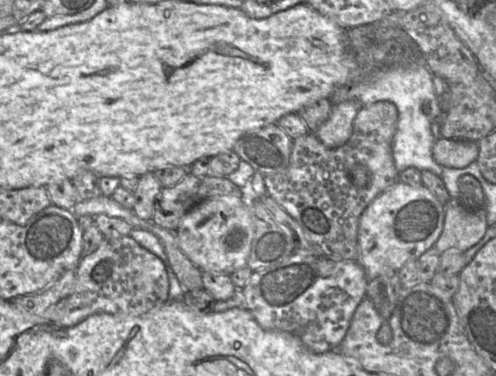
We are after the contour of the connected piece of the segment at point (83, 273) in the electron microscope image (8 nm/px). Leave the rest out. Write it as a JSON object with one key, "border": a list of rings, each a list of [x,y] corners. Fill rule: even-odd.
{"border":[[[129,235],[104,237],[94,252],[83,253],[76,268],[73,291],[51,321],[58,327],[71,327],[100,312],[141,316],[168,300],[169,279],[159,257],[143,248]]]}

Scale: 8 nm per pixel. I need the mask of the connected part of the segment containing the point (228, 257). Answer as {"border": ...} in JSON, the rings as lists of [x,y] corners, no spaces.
{"border":[[[207,197],[189,210],[175,231],[181,251],[202,272],[230,275],[247,265],[254,237],[254,222],[247,198]]]}

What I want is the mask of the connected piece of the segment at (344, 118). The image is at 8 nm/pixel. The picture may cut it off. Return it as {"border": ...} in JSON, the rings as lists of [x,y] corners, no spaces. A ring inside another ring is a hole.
{"border":[[[357,100],[333,104],[328,119],[311,133],[328,148],[340,147],[351,137],[353,121],[361,108]]]}

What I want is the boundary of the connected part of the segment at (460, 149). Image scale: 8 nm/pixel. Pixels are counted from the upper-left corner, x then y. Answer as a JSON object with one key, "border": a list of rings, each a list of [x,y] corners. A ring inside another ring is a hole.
{"border":[[[440,137],[432,147],[435,162],[448,168],[465,168],[477,160],[478,154],[479,147],[475,141]]]}

